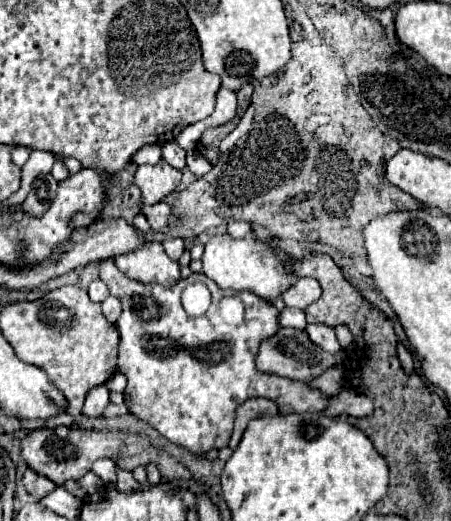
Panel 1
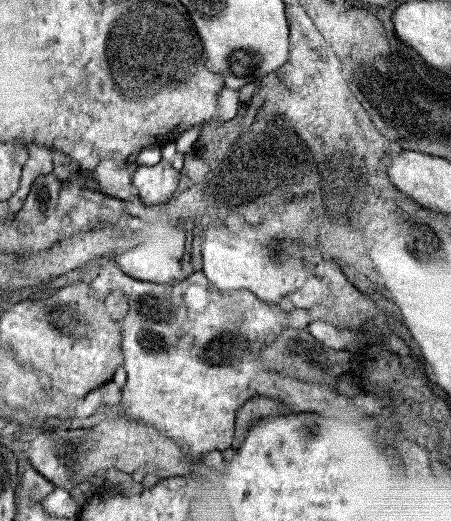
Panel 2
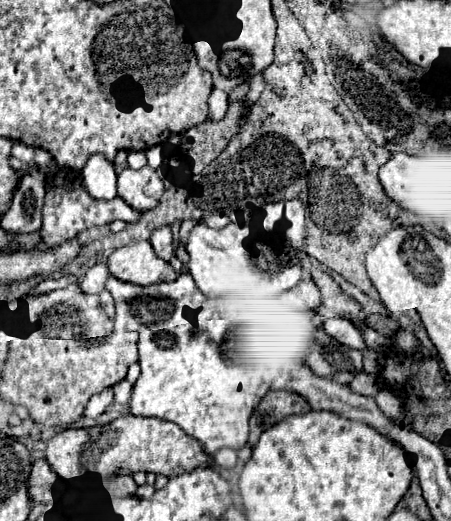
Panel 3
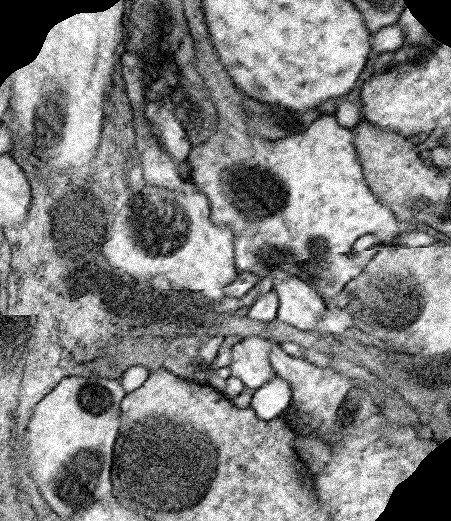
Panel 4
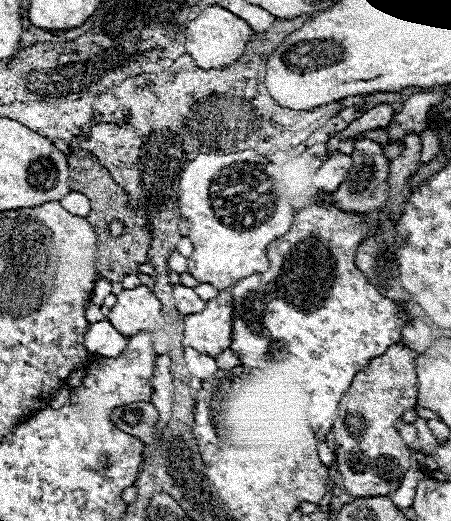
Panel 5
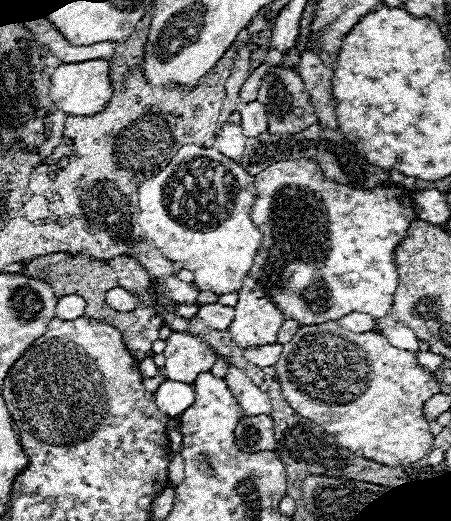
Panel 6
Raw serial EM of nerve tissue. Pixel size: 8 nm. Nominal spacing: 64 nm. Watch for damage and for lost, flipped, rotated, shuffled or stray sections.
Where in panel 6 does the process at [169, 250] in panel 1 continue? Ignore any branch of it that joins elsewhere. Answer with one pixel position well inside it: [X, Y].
[219, 316]

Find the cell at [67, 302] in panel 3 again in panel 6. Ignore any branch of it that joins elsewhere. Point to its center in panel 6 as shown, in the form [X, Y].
[364, 391]

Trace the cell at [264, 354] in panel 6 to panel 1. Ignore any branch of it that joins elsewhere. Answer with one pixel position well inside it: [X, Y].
[98, 291]

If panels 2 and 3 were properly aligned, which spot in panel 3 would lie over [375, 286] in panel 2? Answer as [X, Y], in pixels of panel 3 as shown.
[362, 288]

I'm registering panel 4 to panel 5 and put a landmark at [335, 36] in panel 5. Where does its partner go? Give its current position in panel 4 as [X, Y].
[41, 78]

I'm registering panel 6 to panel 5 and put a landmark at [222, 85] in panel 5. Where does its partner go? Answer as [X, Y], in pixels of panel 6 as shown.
[117, 123]

